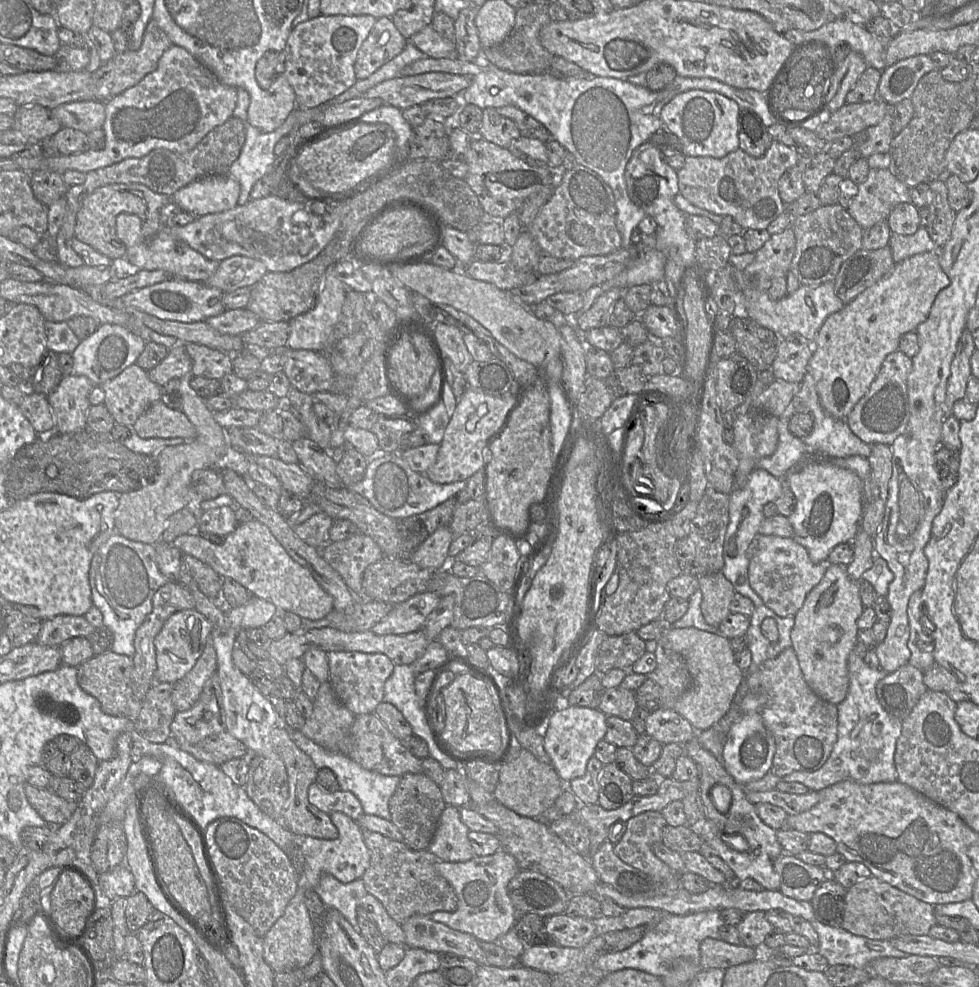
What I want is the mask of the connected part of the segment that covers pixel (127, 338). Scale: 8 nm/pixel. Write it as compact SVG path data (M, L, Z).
M101 324L93 334L81 340L72 352L73 374L86 376L94 385L101 385L136 363L145 344L144 339L121 325Z

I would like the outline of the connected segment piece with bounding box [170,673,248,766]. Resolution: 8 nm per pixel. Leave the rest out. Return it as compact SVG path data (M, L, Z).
M217 673L205 683L195 704L188 710L177 712L171 723L173 743L196 759L217 766L235 758L246 756L248 749L244 743L232 736L224 723L222 693Z

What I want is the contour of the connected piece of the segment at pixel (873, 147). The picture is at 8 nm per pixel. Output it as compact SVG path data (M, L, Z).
M887 104L886 114L883 120L853 136L854 145L861 157L868 159L869 156L878 153L887 153L894 139L893 122L895 118L895 107Z

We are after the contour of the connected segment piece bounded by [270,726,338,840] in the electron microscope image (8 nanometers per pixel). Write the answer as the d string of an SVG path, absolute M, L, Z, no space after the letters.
M276 726L272 729L270 736L273 749L283 760L288 777L288 799L280 821L287 829L299 837L310 836L319 839L336 839L338 830L331 822L329 814L317 809L308 800L308 788L316 781L319 769L317 769L312 759L296 746L287 729Z

